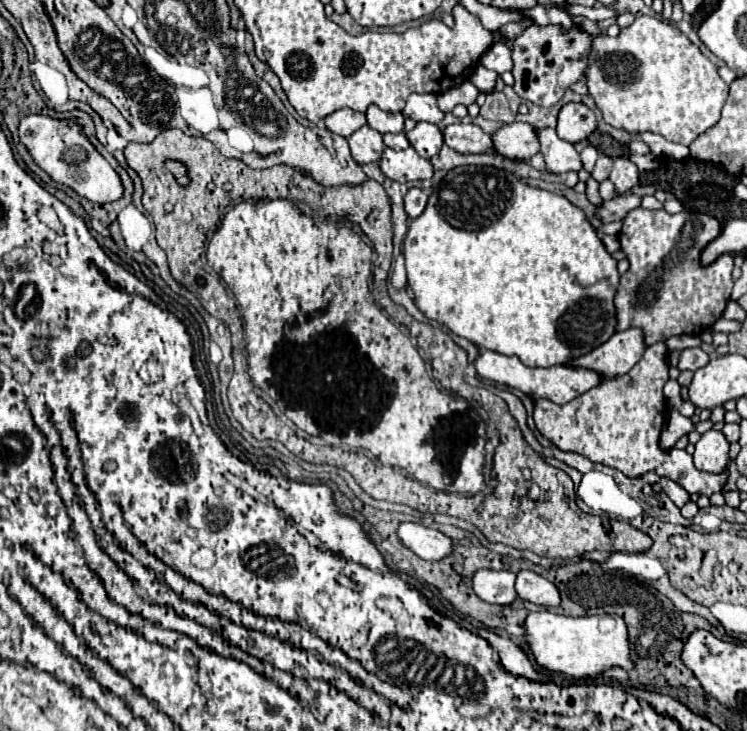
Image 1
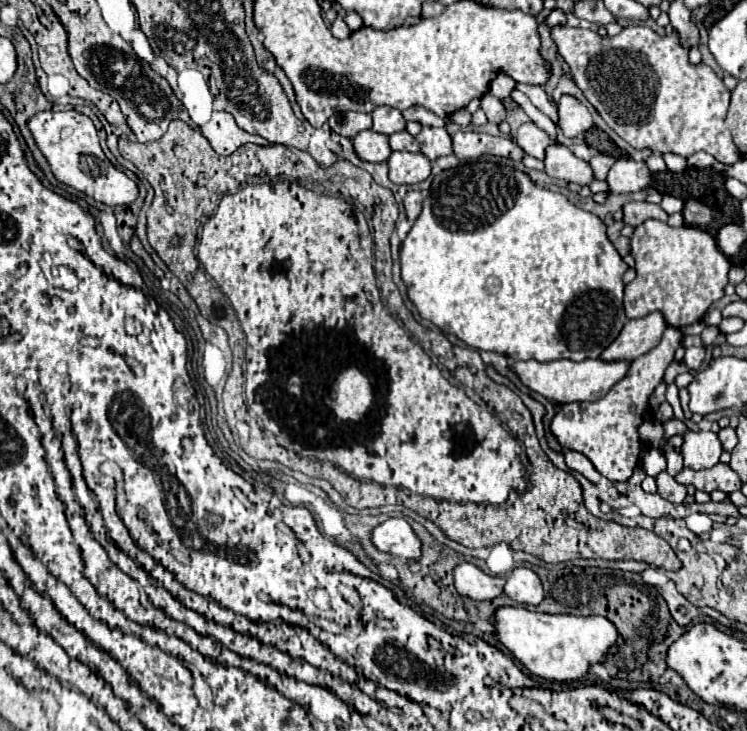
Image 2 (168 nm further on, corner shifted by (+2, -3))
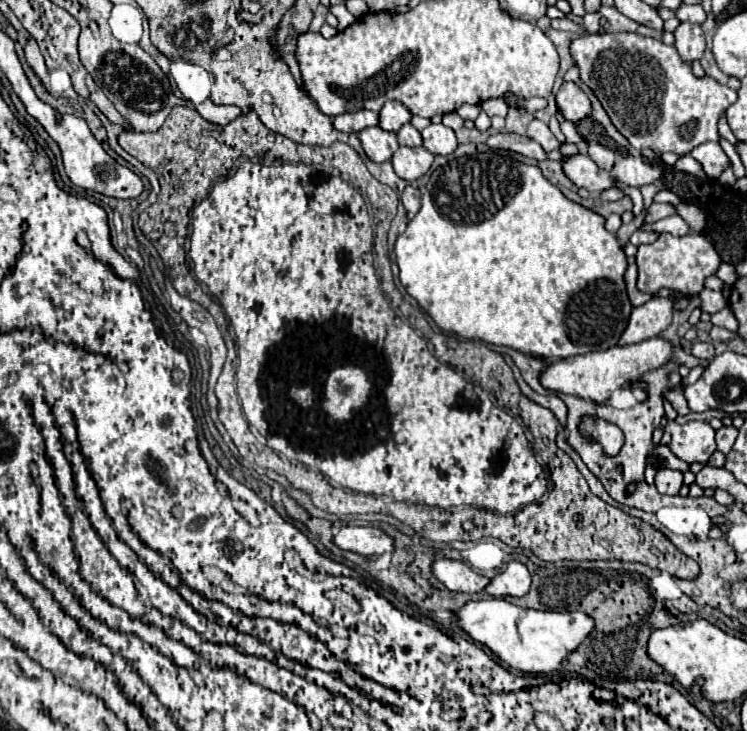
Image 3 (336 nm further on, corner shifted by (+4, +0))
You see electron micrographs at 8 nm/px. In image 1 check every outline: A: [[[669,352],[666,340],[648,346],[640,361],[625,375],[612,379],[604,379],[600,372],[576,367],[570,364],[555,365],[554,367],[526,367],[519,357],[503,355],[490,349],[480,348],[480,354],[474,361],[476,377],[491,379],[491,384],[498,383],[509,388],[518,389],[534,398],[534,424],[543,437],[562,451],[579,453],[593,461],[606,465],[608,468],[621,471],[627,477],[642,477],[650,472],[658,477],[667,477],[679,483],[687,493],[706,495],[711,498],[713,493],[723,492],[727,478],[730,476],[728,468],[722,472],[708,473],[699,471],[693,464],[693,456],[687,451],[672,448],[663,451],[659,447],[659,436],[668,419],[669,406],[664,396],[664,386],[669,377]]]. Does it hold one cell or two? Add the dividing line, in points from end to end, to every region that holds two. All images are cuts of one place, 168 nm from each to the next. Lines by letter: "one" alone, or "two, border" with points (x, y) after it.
A: two, border (604, 380), (562, 404), (548, 398), (540, 397), (534, 399)

